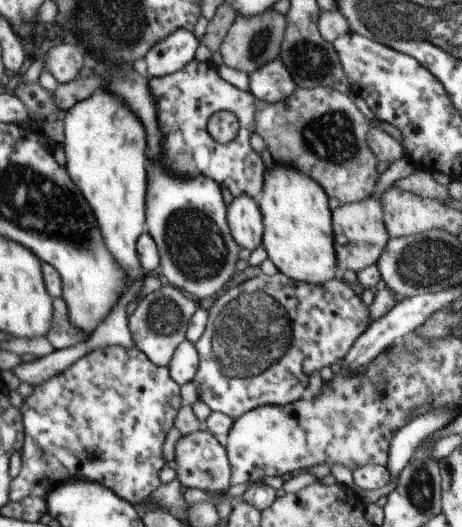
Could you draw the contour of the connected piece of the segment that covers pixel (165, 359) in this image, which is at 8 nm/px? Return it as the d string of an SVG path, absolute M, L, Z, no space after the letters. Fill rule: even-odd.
M174 285L161 286L139 300L134 314L128 318L133 342L159 367L168 367L176 348L186 340L192 315L199 307L189 295Z

